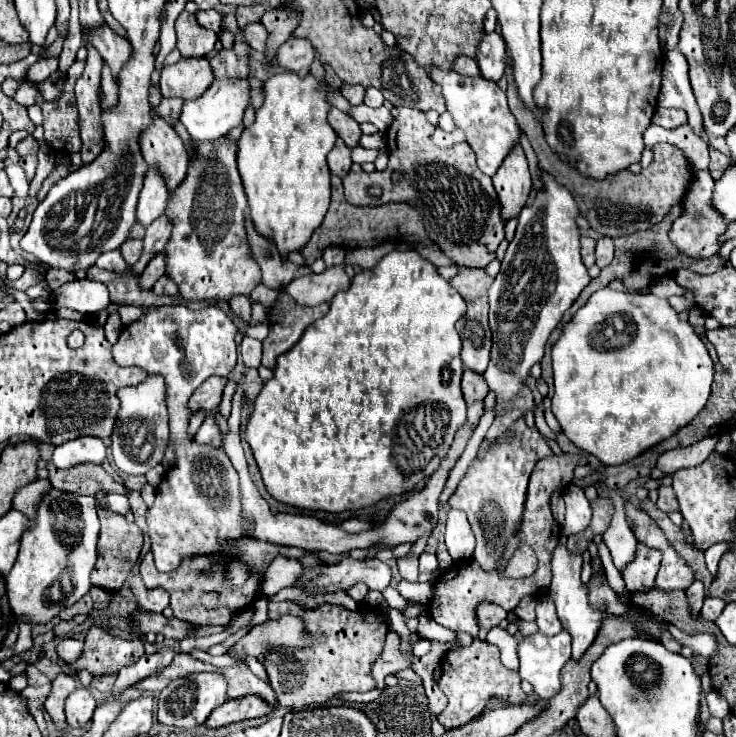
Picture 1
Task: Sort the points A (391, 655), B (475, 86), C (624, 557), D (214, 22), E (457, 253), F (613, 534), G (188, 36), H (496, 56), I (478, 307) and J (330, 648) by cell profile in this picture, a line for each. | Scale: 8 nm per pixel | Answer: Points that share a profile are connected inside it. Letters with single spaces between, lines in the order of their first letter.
A
B
C F
D
E
G
H
I
J

